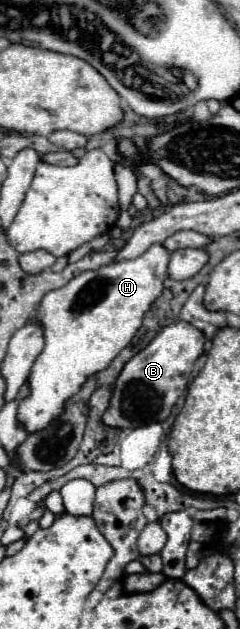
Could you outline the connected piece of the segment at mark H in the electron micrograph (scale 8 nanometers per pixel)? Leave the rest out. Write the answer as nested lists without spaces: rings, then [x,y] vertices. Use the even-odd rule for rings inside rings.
[[[155,244],[139,258],[83,272],[41,300],[35,320],[45,328],[45,348],[35,360],[27,380],[31,394],[19,404],[17,412],[27,432],[47,428],[53,418],[63,412],[65,400],[69,400],[91,374],[105,370],[131,342],[141,328],[145,312],[163,290],[167,264],[169,250],[163,244]]]

